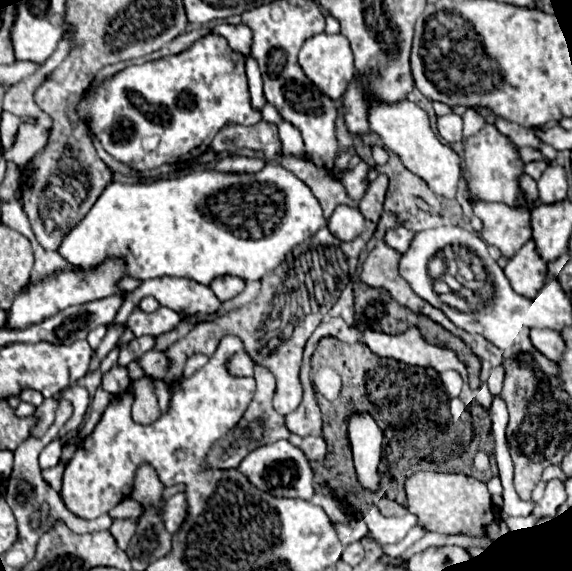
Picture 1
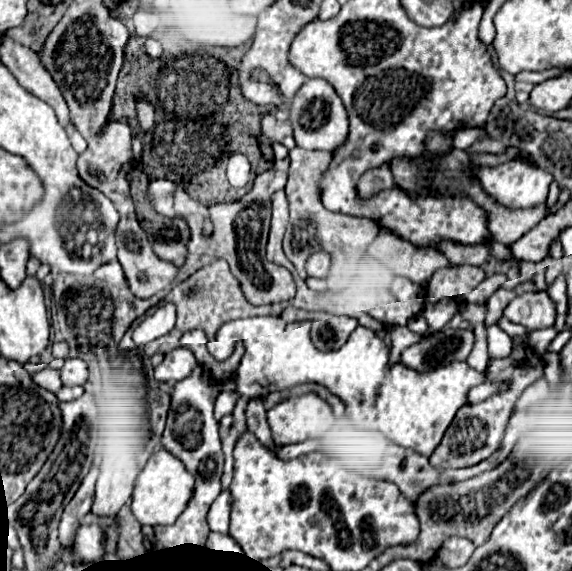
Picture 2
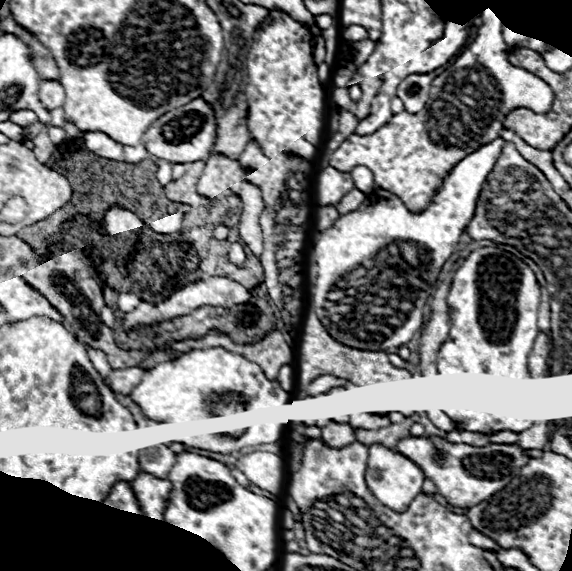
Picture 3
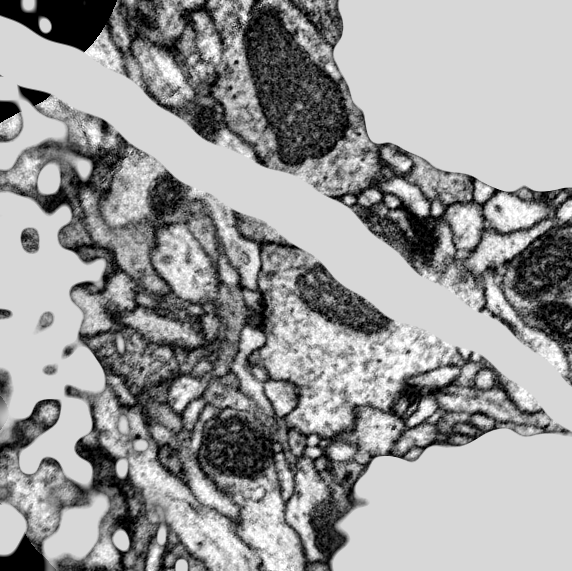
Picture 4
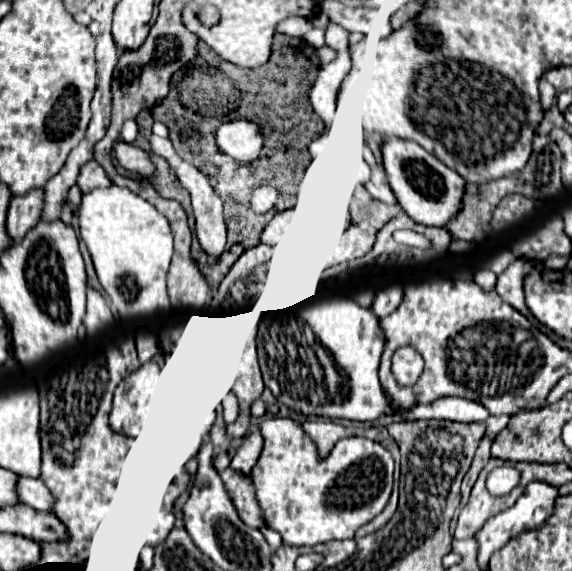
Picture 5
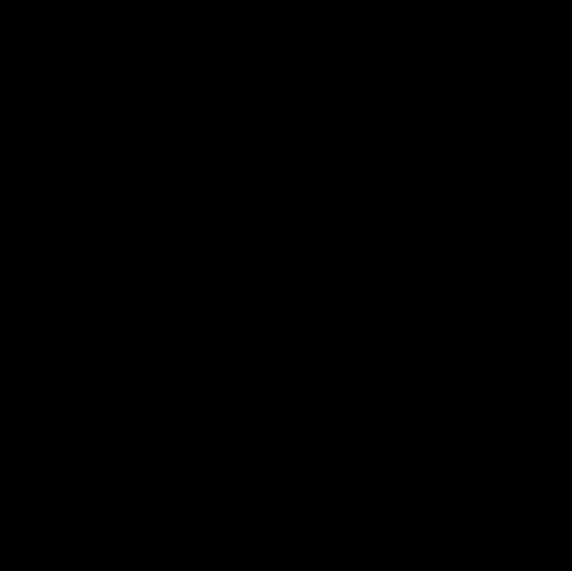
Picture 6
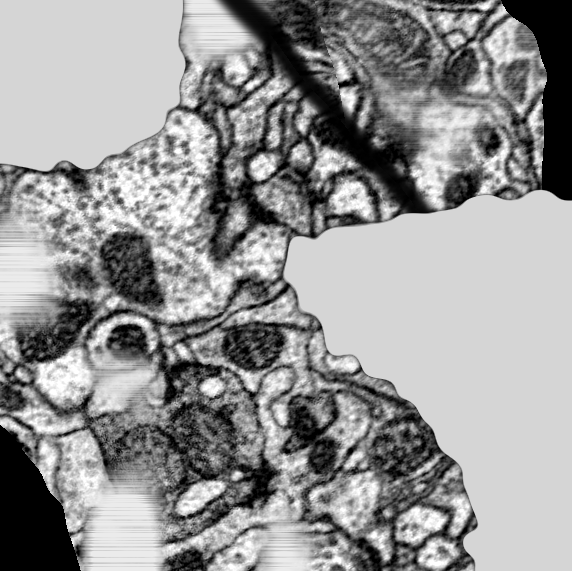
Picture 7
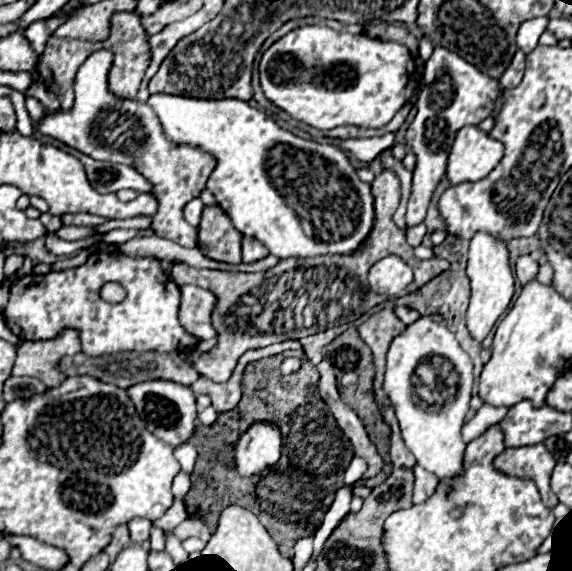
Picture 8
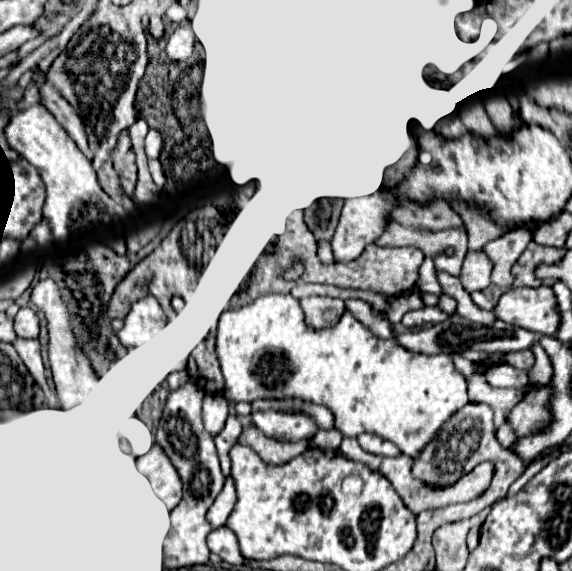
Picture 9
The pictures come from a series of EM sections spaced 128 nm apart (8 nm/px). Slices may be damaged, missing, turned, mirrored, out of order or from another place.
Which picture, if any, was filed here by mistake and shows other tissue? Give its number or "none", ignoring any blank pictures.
4

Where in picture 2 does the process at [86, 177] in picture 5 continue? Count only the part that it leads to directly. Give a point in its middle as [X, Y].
[23, 63]

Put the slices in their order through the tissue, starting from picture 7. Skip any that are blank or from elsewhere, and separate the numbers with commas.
7, 2, 9, 1, 8, 3, 5

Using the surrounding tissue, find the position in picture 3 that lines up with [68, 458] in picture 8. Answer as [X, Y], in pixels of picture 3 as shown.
[129, 41]

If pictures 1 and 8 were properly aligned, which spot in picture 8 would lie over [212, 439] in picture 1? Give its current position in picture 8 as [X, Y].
[146, 351]

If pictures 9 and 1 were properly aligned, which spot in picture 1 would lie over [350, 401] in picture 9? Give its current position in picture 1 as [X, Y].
[172, 209]

